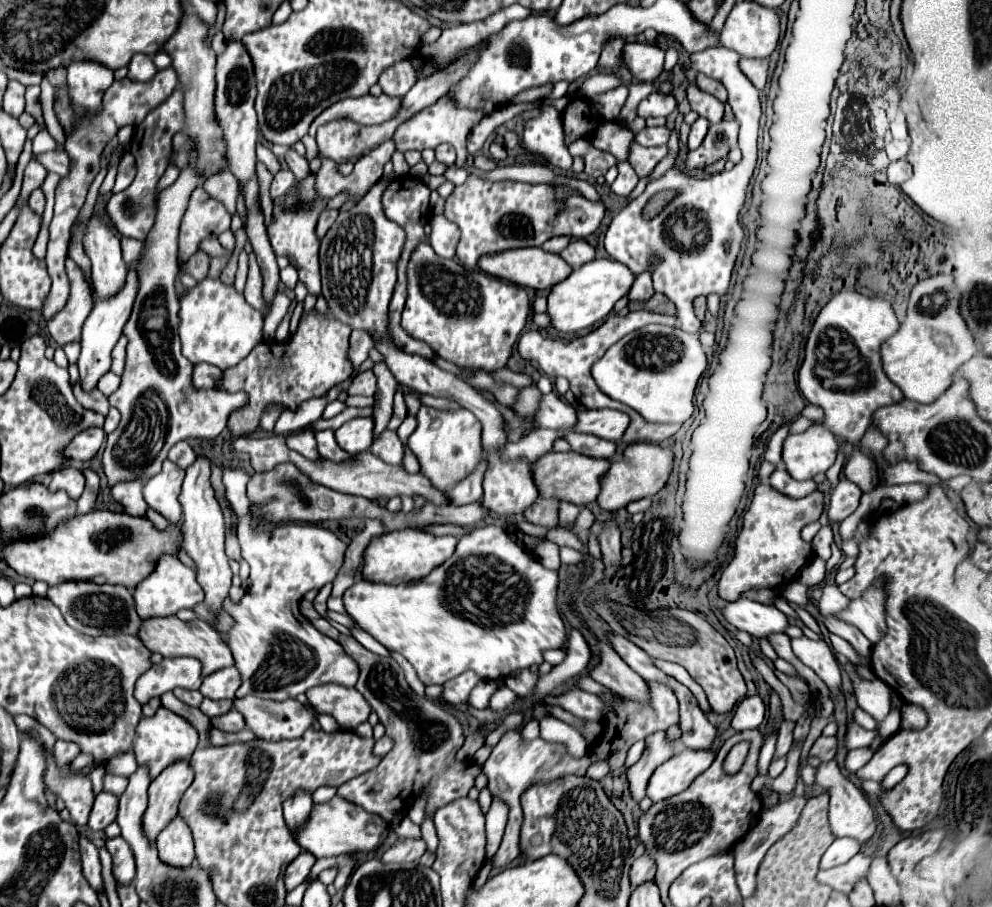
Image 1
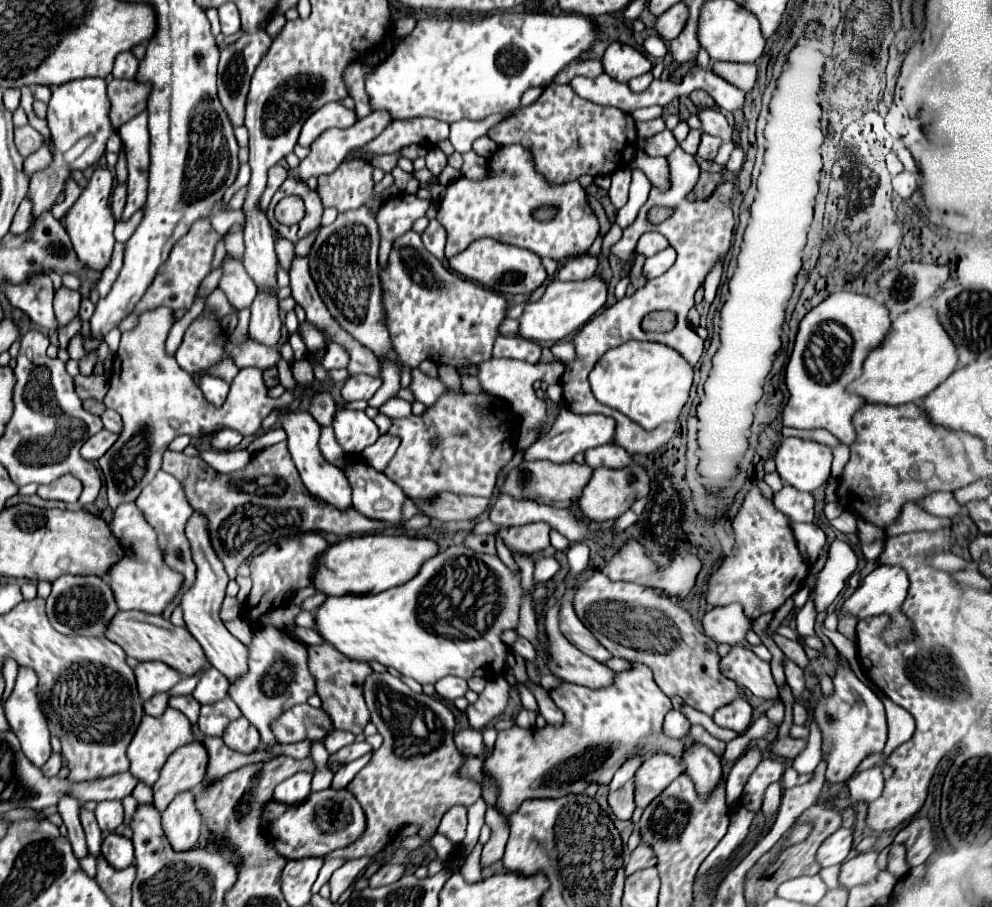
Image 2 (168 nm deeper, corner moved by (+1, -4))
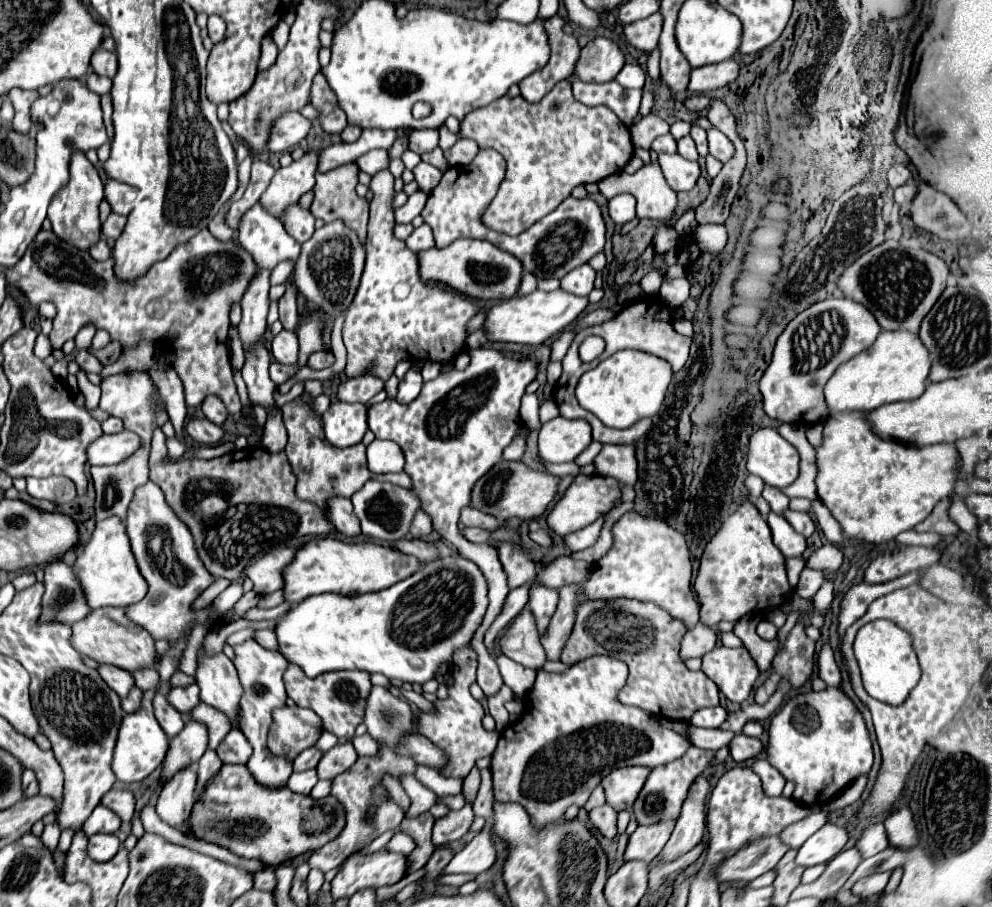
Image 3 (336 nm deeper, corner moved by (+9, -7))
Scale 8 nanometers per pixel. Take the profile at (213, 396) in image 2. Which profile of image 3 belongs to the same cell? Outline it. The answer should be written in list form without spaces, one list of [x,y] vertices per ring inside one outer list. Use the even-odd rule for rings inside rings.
[[[213,394],[203,400],[201,410],[203,410],[203,414],[205,414],[207,420],[211,420],[213,424],[219,424],[219,426],[221,426],[221,424],[227,420],[227,416],[229,416],[223,400],[221,400],[219,396],[213,396]]]

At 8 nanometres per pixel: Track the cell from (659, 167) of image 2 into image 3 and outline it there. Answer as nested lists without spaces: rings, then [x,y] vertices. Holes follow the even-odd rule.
[[[651,154],[651,162],[643,164],[641,170],[637,170],[635,174],[627,174],[622,171],[617,174],[608,176],[598,182],[600,193],[610,200],[613,196],[621,193],[629,193],[635,196],[637,200],[637,218],[655,218],[655,220],[671,220],[671,214],[675,210],[677,204],[677,194],[671,190],[671,186],[665,182],[665,176],[661,172],[657,154]]]

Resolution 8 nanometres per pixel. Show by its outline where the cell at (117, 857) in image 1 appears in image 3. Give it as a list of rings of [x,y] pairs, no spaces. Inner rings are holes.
[[[97,834],[89,838],[87,852],[95,862],[109,862],[119,852],[119,838],[115,834]]]

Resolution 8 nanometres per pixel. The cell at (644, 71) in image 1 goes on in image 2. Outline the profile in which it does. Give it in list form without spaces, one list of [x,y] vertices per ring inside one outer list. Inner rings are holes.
[[[611,43],[603,53],[601,65],[609,77],[621,83],[627,83],[629,79],[651,71],[649,59],[625,43]]]

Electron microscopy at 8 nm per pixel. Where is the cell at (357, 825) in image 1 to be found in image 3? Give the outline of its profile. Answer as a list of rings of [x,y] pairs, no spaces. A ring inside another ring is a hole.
[[[225,764],[195,802],[191,824],[195,838],[213,842],[243,858],[279,866],[299,854],[313,852],[335,840],[345,828],[345,806],[335,796],[313,800],[289,788],[273,790],[257,784],[247,766]]]

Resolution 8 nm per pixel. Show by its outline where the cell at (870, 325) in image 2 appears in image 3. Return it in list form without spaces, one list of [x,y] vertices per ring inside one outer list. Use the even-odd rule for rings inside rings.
[[[829,298],[797,314],[777,338],[773,360],[759,382],[765,414],[787,424],[809,426],[825,422],[829,418],[829,408],[823,396],[825,382],[843,362],[867,350],[879,332],[881,326],[877,324],[875,316],[863,304],[849,298]],[[819,352],[827,352],[829,358],[825,364],[815,368],[815,356]]]

